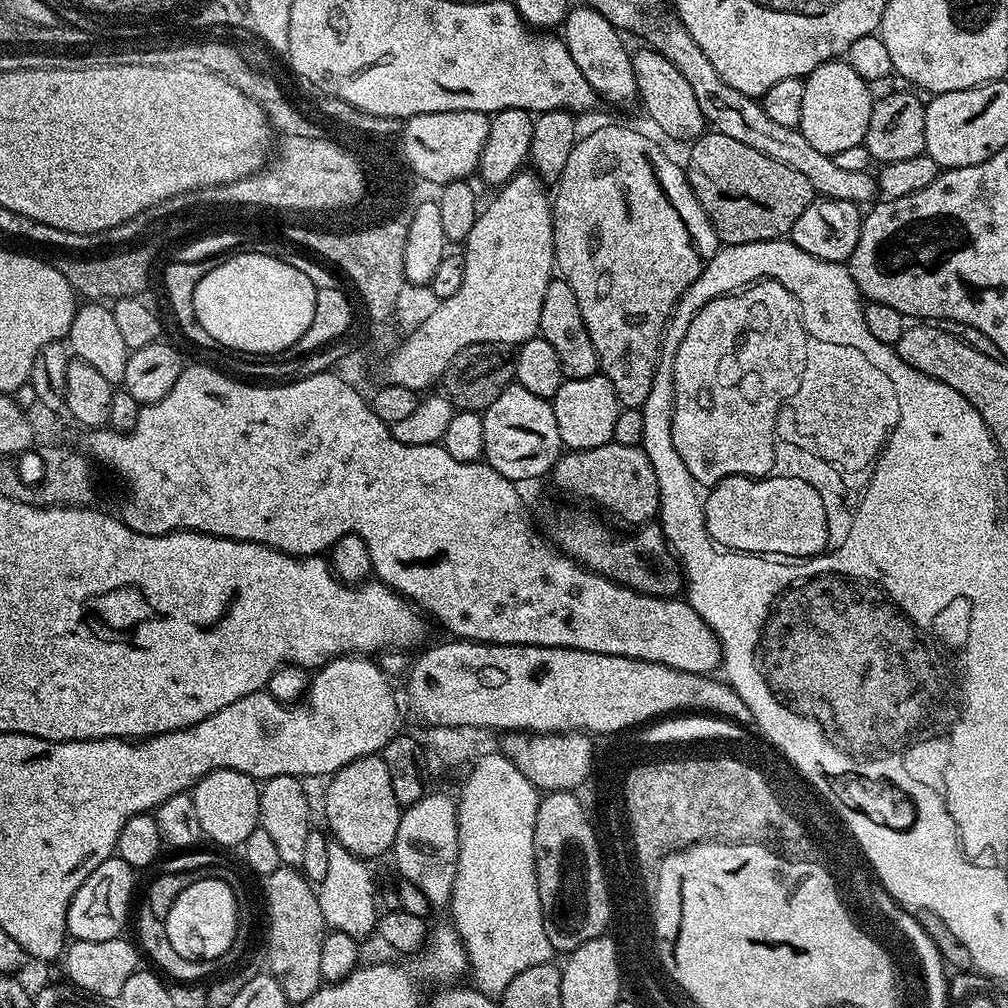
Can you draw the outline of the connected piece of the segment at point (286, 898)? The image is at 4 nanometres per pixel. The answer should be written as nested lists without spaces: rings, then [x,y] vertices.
[[[289,865],[281,867],[263,879],[266,912],[268,914],[268,968],[282,986],[289,1005],[306,1002],[322,987],[322,942],[328,931],[322,918],[319,895],[302,872]]]

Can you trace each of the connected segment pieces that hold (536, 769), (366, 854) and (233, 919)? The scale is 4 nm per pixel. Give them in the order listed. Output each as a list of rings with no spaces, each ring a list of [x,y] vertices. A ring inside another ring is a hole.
[[[513,731],[504,740],[502,752],[512,760],[514,766],[541,793],[570,792],[579,789],[593,775],[591,735],[582,732],[541,732],[529,734]]]
[[[383,755],[363,756],[342,766],[332,773],[327,784],[324,816],[328,819],[327,831],[334,837],[335,843],[365,862],[372,862],[375,856],[383,852],[391,853],[396,843],[402,806],[398,798],[394,798]]]
[[[206,880],[186,886],[186,890],[174,898],[174,906],[170,906],[164,925],[170,943],[182,958],[212,960],[225,955],[235,942],[237,925],[236,898],[230,885],[226,881]]]

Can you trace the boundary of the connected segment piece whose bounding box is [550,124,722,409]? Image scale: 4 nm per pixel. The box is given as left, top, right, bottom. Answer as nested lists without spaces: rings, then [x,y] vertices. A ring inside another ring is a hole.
[[[608,124],[605,128],[596,128],[589,136],[581,135],[570,150],[566,166],[560,177],[555,181],[556,196],[551,197],[552,206],[552,246],[554,249],[554,264],[559,275],[574,290],[574,298],[578,298],[578,310],[582,310],[582,318],[586,322],[586,330],[590,340],[594,342],[594,350],[598,354],[600,372],[614,386],[614,394],[618,398],[621,408],[643,409],[646,398],[650,398],[650,386],[654,382],[656,365],[660,363],[660,343],[664,340],[664,327],[672,317],[674,306],[678,298],[702,274],[705,263],[714,258],[714,254],[722,247],[716,236],[710,218],[706,218],[706,210],[698,202],[694,190],[688,181],[688,173],[680,168],[651,140],[632,128],[623,128],[620,124]]]

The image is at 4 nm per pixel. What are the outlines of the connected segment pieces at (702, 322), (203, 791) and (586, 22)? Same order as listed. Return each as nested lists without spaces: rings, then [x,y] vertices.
[[[757,280],[743,290],[733,292],[727,296],[719,296],[698,314],[694,314],[694,322],[690,322],[690,330],[686,330],[686,338],[678,346],[678,350],[672,359],[672,377],[674,378],[674,402],[672,403],[672,437],[674,438],[674,450],[678,450],[678,458],[686,462],[686,470],[695,478],[697,485],[714,486],[719,480],[725,480],[727,476],[751,476],[764,478],[771,473],[778,459],[778,446],[776,438],[775,419],[778,418],[779,408],[786,400],[798,390],[799,382],[806,363],[806,344],[808,331],[800,317],[800,307],[790,290],[773,280]]]
[[[219,768],[210,774],[206,774],[200,780],[197,780],[195,788],[191,789],[194,798],[194,806],[198,809],[198,822],[202,825],[204,836],[212,839],[216,844],[225,844],[226,847],[232,848],[243,845],[244,840],[253,830],[258,827],[260,819],[260,789],[257,781],[252,777],[242,774],[238,770],[229,768]]]
[[[583,6],[569,7],[562,25],[562,39],[570,58],[574,58],[578,70],[582,70],[586,82],[590,82],[601,101],[628,104],[637,99],[632,52],[624,45],[625,37],[620,29],[614,27],[606,18],[602,18],[602,14]]]

